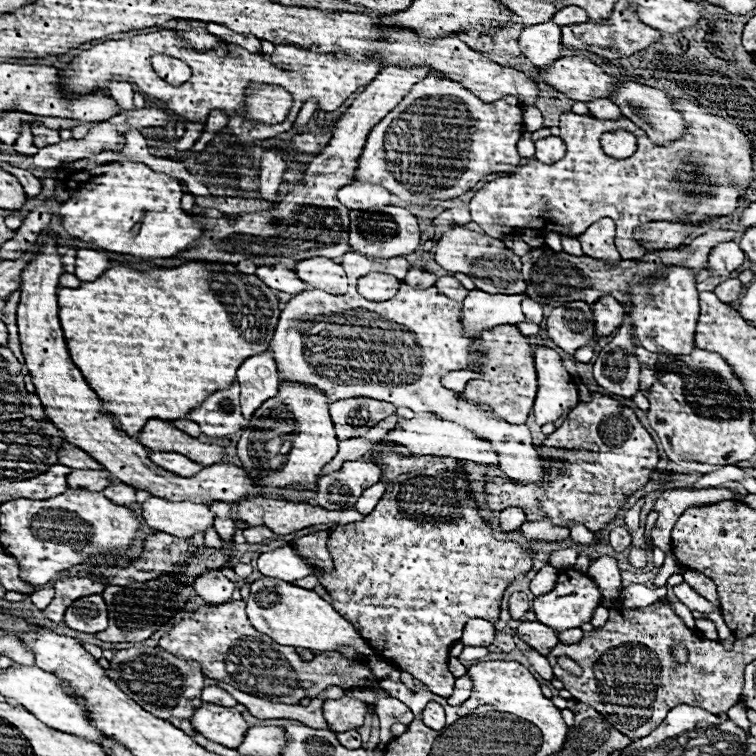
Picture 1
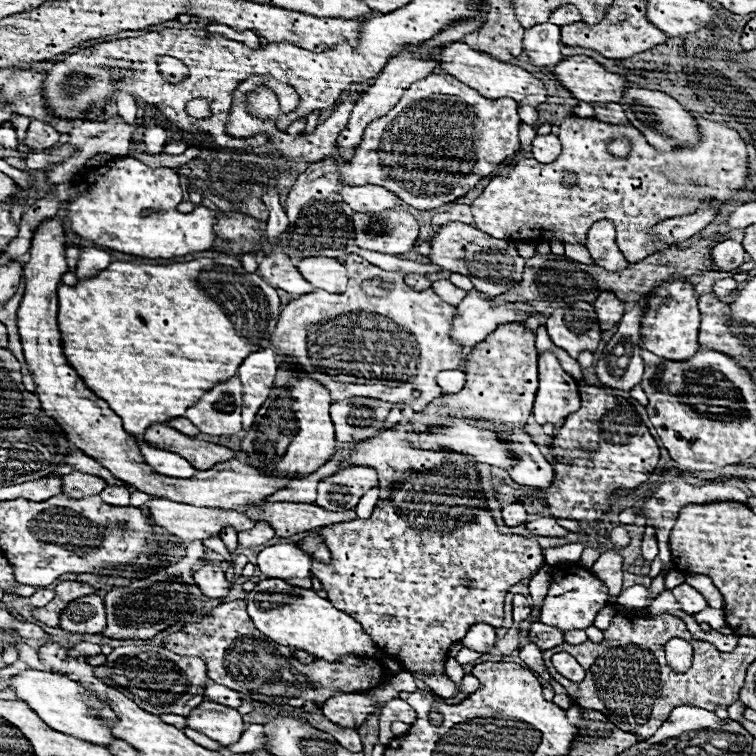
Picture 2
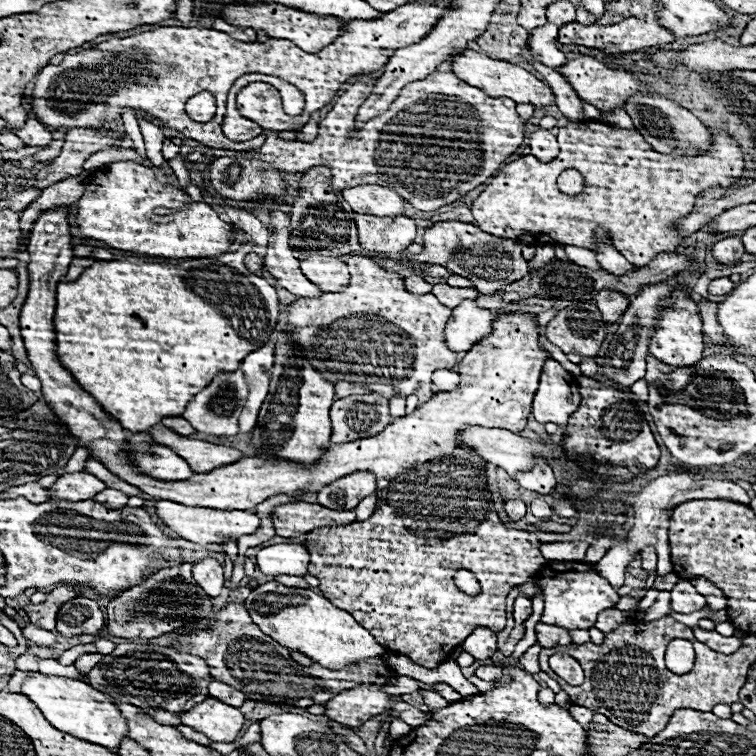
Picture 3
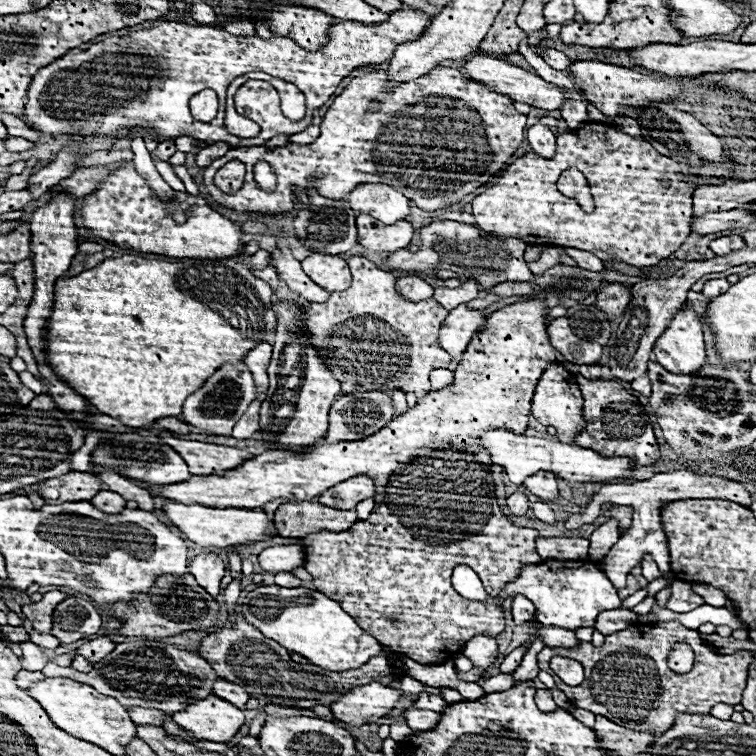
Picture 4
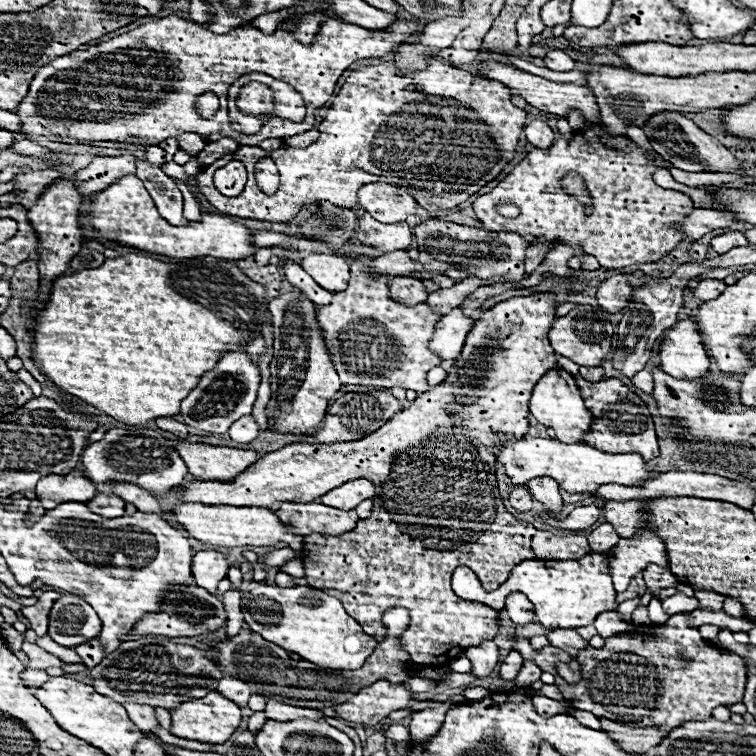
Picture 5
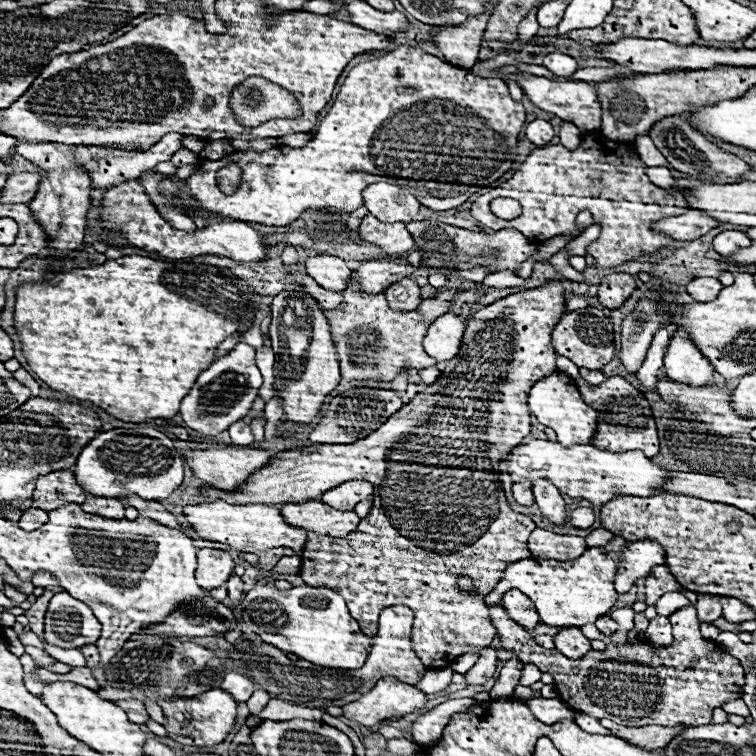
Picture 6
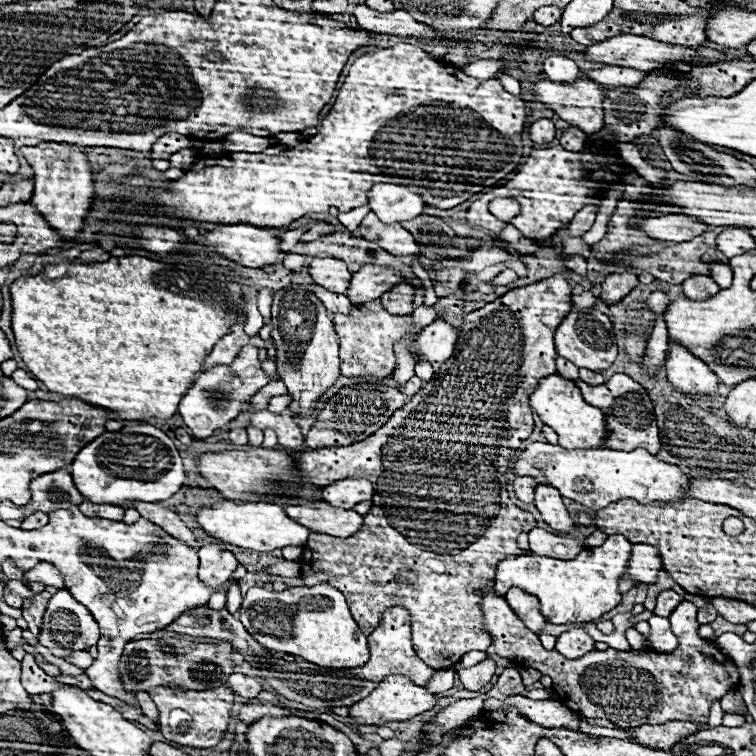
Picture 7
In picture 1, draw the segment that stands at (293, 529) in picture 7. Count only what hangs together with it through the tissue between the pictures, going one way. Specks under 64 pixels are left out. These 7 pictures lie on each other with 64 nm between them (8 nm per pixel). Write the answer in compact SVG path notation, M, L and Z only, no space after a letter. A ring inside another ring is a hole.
M158 496L144 500L138 512L140 520L152 530L178 538L192 538L196 532L204 532L214 522L214 514L206 508L206 504L172 502Z

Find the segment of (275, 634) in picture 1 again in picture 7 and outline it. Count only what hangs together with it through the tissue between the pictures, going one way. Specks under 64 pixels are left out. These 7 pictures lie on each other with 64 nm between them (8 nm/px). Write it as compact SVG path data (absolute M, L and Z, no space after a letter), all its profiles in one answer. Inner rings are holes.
M330 584L298 586L284 592L252 586L240 608L240 622L266 650L292 654L324 668L360 668L368 662L368 638L354 622L342 592Z

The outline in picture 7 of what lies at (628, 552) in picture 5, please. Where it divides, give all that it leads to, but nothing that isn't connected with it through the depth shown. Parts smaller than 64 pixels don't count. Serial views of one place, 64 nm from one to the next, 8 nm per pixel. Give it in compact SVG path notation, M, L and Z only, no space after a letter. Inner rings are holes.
M632 544L630 554L630 568L626 570L626 576L620 580L620 592L628 592L636 586L636 582L652 584L656 582L658 570L662 568L662 558L658 556L658 550L648 544Z

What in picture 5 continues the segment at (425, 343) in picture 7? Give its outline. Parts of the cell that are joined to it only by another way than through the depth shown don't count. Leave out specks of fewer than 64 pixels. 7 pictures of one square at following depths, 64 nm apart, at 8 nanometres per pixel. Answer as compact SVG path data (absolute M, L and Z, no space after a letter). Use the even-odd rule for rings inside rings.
M454 308L450 314L442 316L442 320L436 324L428 348L440 354L442 360L456 360L462 352L462 344L466 342L466 336L472 326L474 318L466 316L462 308Z

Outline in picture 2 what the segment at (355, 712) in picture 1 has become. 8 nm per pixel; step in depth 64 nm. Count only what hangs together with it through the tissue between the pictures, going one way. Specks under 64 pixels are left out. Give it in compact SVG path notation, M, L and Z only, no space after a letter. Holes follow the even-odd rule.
M350 692L332 696L322 704L324 716L340 728L358 728L368 718L368 714L378 710L378 702L372 702L362 692Z

